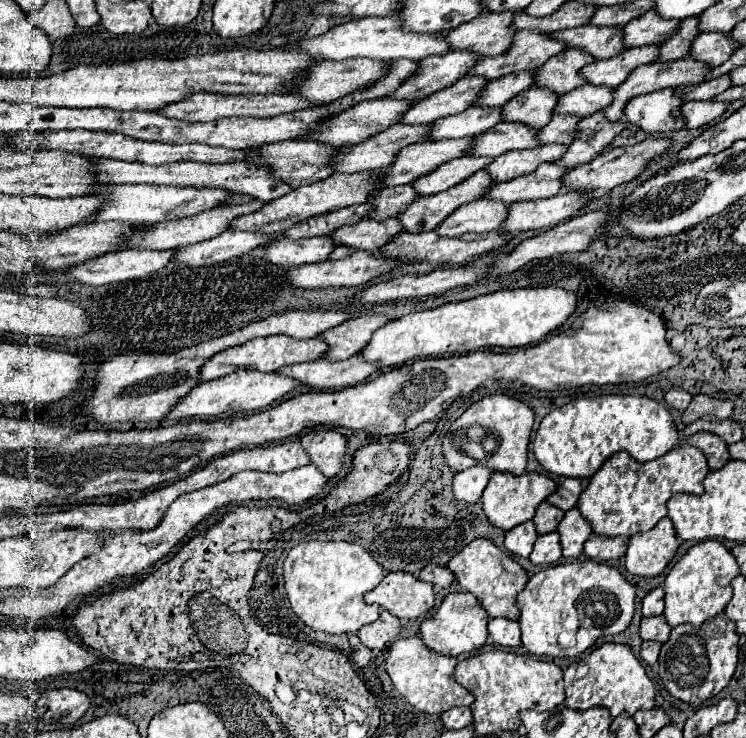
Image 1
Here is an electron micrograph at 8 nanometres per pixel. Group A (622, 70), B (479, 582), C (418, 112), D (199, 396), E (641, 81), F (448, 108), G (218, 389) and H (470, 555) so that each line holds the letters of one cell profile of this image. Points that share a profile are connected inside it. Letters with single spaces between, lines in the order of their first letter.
A
B H
C F
D G
E

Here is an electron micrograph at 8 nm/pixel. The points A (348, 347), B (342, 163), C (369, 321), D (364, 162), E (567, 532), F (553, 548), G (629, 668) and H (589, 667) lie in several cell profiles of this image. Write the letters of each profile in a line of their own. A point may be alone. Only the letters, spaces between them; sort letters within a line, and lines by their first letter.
A C
B D
E
F
G H

